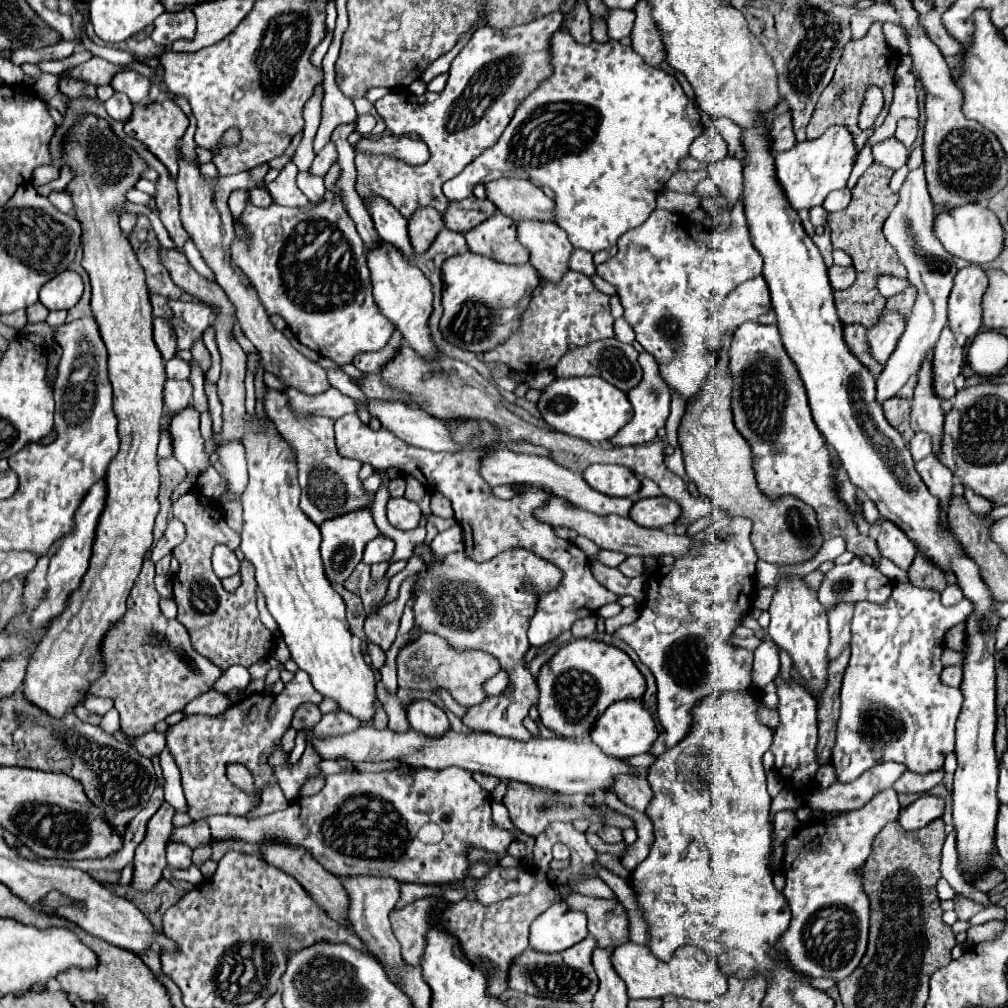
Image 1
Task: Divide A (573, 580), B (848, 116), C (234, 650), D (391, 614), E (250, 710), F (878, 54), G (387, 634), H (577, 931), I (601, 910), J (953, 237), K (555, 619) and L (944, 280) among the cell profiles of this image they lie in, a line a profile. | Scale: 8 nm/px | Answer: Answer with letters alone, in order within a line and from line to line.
A K
B F
C
D G
E
H
I
J
L

